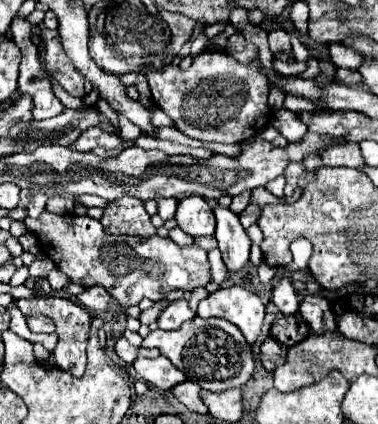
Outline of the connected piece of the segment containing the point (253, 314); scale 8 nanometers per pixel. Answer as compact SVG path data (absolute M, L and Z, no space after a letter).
M229 287L211 293L207 299L199 303L199 317L221 317L231 321L241 329L247 343L253 345L263 325L265 305L263 301L249 289Z

